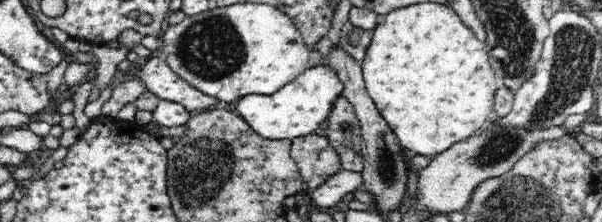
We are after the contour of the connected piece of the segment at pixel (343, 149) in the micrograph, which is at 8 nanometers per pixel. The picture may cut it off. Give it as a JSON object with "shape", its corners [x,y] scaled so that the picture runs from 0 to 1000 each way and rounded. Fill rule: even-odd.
{"shape":[[[570,428],[560,437],[543,532],[543,622],[556,685],[563,694],[563,725],[570,766],[600,784],[605,707],[601,694],[601,590],[585,464]]]}

